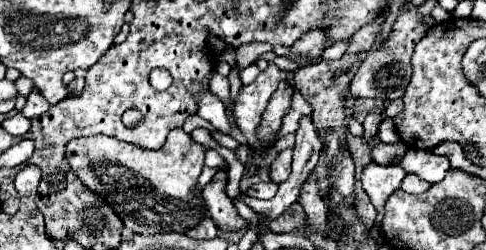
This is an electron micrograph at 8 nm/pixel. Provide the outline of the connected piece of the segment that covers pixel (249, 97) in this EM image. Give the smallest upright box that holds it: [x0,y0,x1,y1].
[233,64,293,146]

